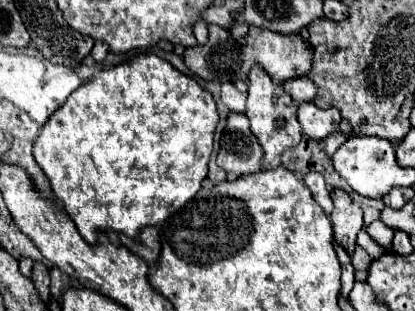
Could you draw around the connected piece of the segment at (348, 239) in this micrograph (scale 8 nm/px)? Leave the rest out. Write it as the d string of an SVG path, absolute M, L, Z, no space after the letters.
M332 190L332 200L334 210L330 220L334 224L334 238L348 254L352 254L356 246L356 234L362 228L362 210L344 190Z

